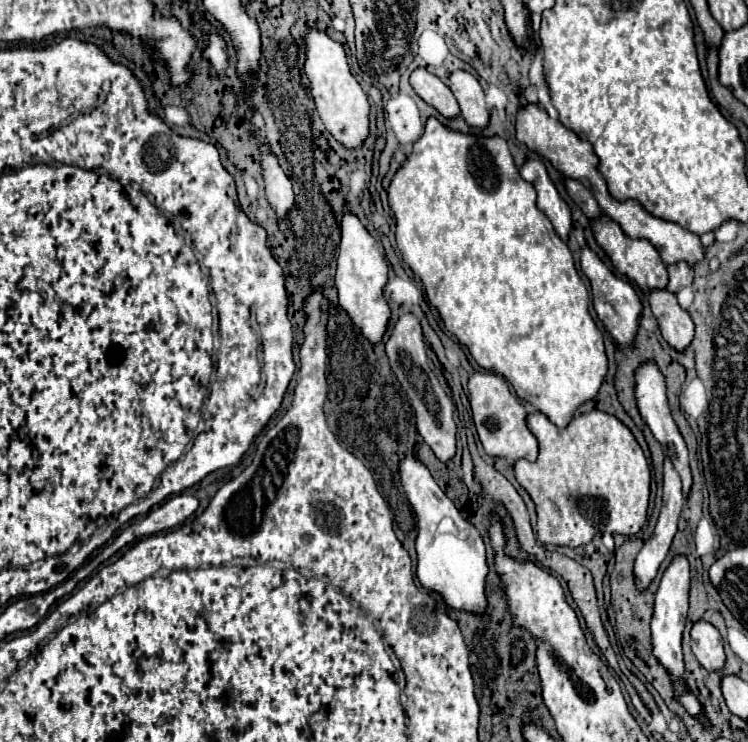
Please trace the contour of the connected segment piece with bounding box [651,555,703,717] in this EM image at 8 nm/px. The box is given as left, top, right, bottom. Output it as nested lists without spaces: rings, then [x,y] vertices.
[[[675,555],[673,561],[669,563],[669,567],[665,569],[659,589],[655,593],[655,613],[651,619],[651,633],[653,633],[653,655],[659,659],[659,663],[663,667],[667,667],[667,671],[673,677],[675,683],[675,691],[679,695],[681,705],[687,709],[689,715],[693,717],[701,717],[703,715],[703,707],[697,701],[695,695],[691,695],[683,683],[683,651],[681,651],[681,633],[685,627],[685,619],[687,619],[687,605],[689,605],[689,561],[685,555]]]

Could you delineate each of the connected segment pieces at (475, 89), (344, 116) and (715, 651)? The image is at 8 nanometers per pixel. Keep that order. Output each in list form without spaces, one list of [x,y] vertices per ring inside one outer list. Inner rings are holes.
[[[451,71],[449,87],[461,107],[461,115],[471,127],[485,127],[489,111],[485,107],[485,93],[479,79],[469,71]]]
[[[307,29],[307,33],[303,35],[303,45],[307,47],[303,71],[311,83],[311,95],[321,121],[341,145],[349,149],[361,147],[369,135],[369,101],[361,85],[349,71],[343,45],[317,29]]]
[[[697,621],[693,625],[693,629],[691,629],[691,651],[707,671],[717,671],[725,663],[723,639],[721,639],[719,631],[707,621]]]

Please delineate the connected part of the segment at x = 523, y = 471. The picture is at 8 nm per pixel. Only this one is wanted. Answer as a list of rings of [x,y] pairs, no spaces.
[[[593,409],[559,429],[541,411],[531,411],[525,423],[539,443],[539,455],[533,463],[515,461],[513,471],[537,507],[541,543],[579,547],[589,543],[595,533],[639,533],[647,521],[651,469],[637,439],[617,417]]]

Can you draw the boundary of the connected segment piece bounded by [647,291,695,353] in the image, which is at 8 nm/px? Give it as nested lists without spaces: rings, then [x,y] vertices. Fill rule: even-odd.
[[[651,291],[647,297],[649,297],[651,311],[657,317],[663,339],[675,351],[683,353],[691,345],[695,335],[693,319],[689,317],[687,311],[681,309],[677,297],[669,291]]]

